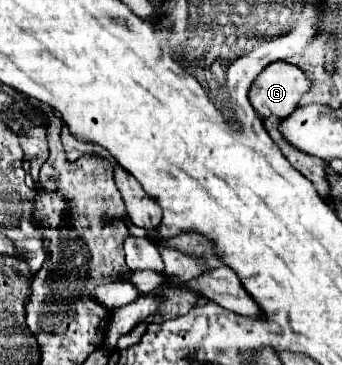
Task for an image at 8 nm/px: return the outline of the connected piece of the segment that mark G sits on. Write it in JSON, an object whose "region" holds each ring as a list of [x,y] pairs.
{"region":[[[272,62],[250,86],[248,98],[260,118],[286,118],[290,112],[294,112],[308,88],[310,82],[300,68],[286,62]]]}

